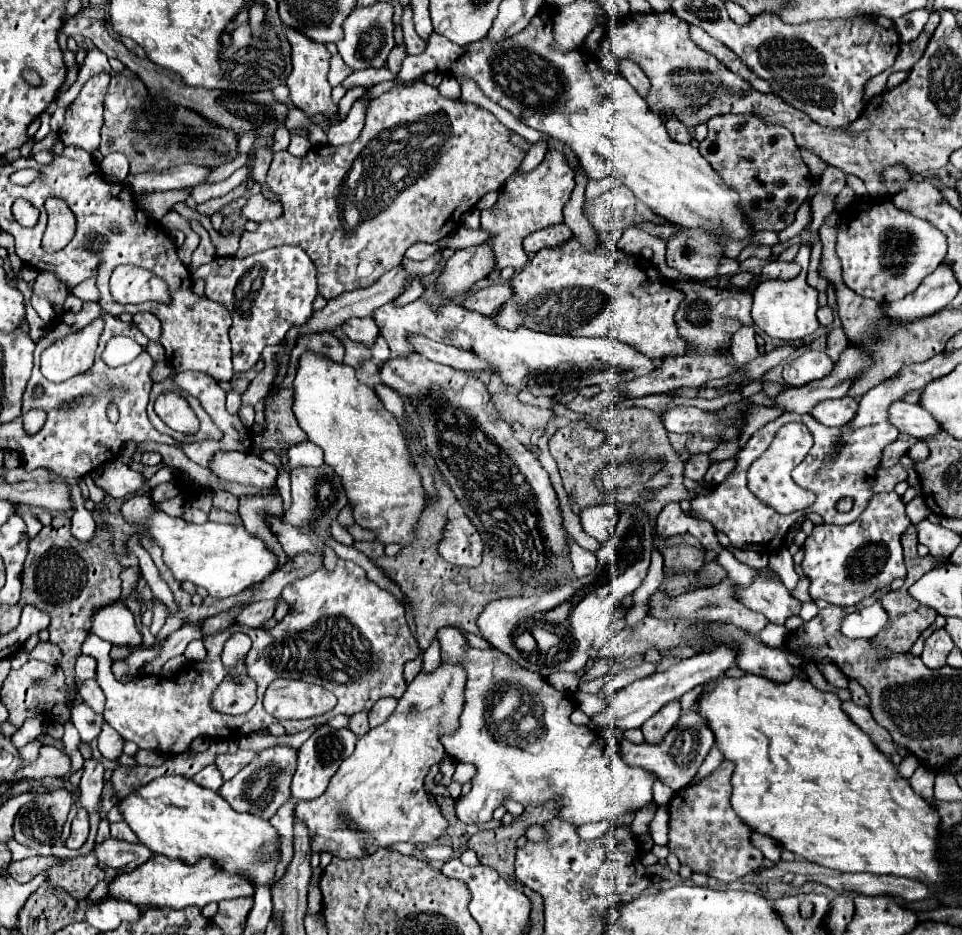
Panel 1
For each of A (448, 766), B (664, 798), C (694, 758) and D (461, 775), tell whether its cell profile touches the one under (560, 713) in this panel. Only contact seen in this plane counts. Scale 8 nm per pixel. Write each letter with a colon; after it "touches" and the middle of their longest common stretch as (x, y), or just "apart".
A: touches (452, 758)
B: touches (651, 789)
C: touches (631, 765)
D: touches (473, 764)

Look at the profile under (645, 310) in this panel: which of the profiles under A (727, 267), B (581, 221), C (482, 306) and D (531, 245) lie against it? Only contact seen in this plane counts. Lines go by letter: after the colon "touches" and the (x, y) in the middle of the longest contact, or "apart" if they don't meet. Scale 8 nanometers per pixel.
A: apart
B: touches (581, 243)
C: touches (508, 300)
D: touches (551, 247)

